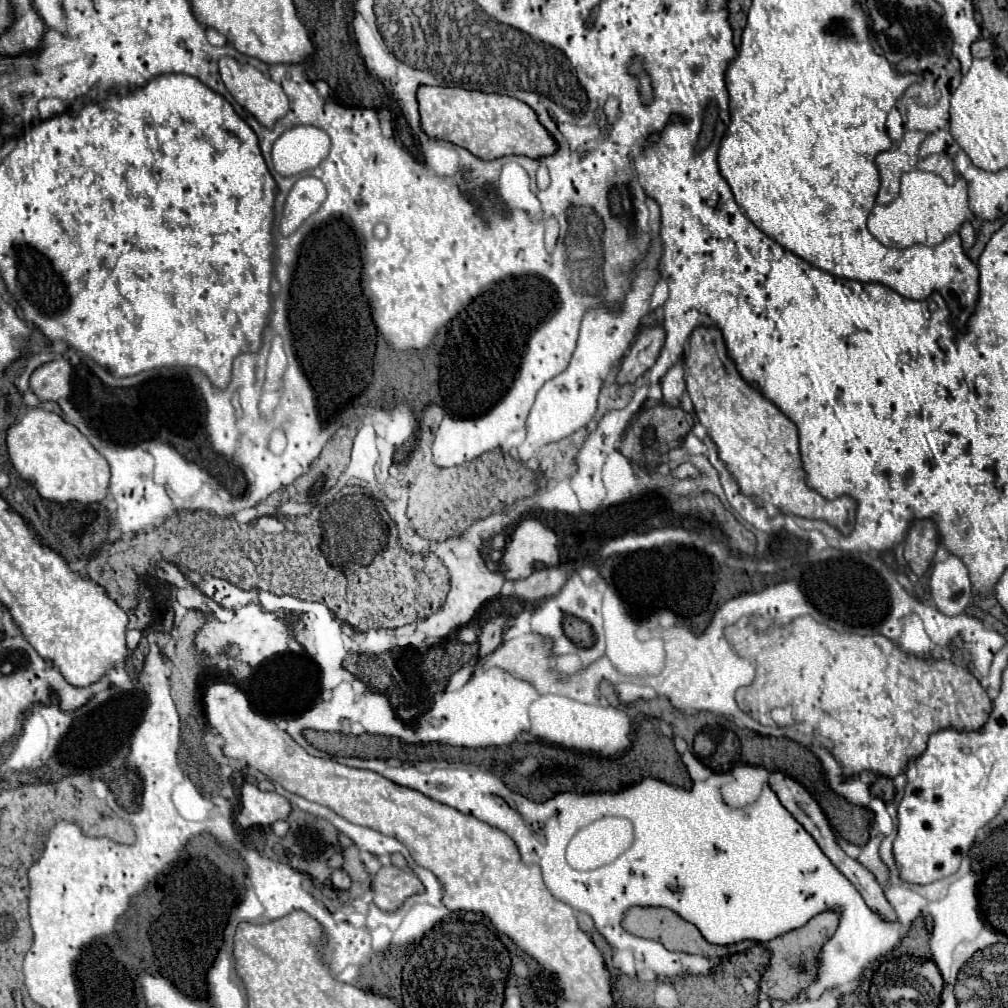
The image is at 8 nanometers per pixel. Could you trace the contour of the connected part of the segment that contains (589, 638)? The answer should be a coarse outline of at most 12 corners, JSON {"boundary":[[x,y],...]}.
{"boundary":[[567,616],[563,630],[579,648],[591,648],[595,636],[591,626]]}

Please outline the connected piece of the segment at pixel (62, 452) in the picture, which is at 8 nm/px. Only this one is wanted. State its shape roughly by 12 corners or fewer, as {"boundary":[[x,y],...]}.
{"boundary":[[59,414],[7,430],[19,476],[61,506],[107,496],[109,464]]}

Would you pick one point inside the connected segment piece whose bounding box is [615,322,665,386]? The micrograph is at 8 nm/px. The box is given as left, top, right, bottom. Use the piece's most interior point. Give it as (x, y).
(641, 356)

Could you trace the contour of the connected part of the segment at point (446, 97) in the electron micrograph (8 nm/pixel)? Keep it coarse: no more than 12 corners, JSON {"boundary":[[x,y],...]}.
{"boundary":[[421,86],[427,136],[483,160],[557,148],[517,98]]}

